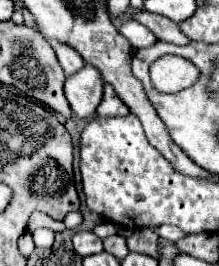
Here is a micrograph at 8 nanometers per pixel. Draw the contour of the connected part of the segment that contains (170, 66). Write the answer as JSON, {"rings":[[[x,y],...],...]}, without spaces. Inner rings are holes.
{"rings":[[[163,55],[151,65],[149,75],[151,75],[151,83],[157,91],[177,93],[177,91],[197,83],[199,69],[183,57]]]}

